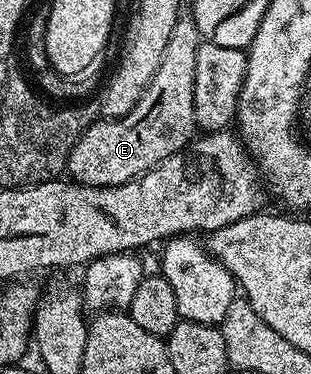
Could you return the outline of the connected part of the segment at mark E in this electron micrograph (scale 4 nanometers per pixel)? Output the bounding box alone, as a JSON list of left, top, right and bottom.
[68,18,202,188]

